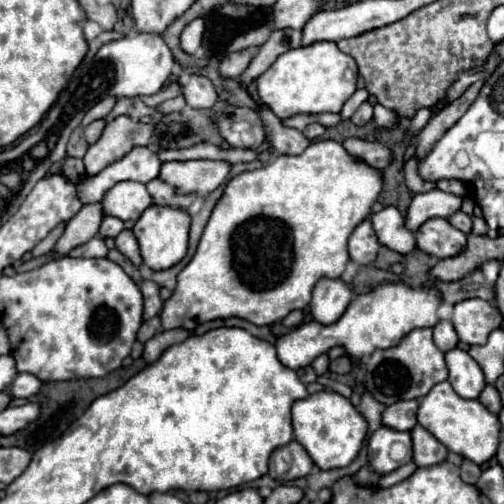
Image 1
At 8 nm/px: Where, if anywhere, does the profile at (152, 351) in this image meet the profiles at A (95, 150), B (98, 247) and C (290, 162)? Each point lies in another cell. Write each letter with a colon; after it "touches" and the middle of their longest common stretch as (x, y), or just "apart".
A: apart
B: apart
C: touches (170, 329)

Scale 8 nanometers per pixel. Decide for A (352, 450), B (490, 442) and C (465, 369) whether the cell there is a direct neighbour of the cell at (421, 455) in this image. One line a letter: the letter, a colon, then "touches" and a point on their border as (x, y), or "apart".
A: apart
B: touches (434, 436)
C: apart

